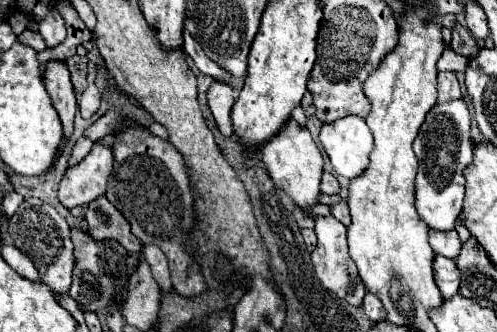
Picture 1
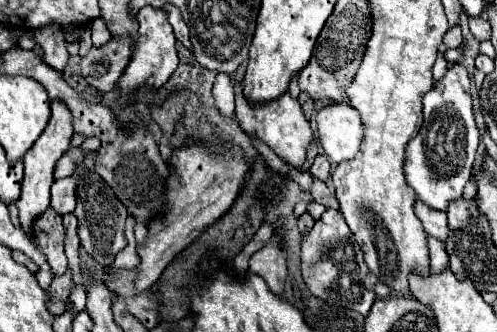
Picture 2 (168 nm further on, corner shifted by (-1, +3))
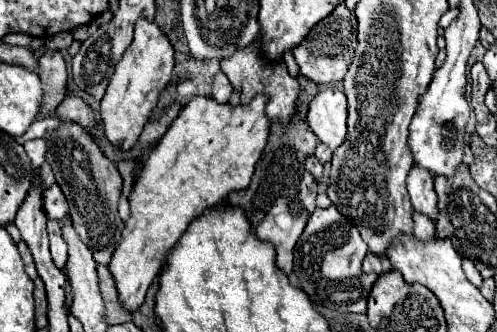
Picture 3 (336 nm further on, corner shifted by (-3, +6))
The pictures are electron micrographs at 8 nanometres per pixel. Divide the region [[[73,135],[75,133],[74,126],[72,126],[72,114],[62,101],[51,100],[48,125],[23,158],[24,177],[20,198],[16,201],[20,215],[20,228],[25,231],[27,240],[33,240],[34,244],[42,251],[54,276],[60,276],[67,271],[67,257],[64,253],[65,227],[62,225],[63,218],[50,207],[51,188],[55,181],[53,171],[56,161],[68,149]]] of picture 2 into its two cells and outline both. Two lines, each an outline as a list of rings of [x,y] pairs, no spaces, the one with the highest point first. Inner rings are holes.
[[[51,100],[51,114],[48,125],[46,125],[44,131],[42,131],[37,141],[30,147],[29,152],[23,158],[24,177],[20,198],[16,201],[16,205],[18,205],[17,208],[20,215],[20,228],[25,231],[27,240],[33,240],[33,225],[35,221],[46,209],[50,208],[51,188],[55,181],[55,177],[53,177],[54,165],[68,149],[73,135],[75,133],[74,126],[72,126],[72,114],[70,114],[66,105],[63,105],[62,101]]]
[[[50,207],[33,225],[33,242],[42,251],[54,276],[67,271],[67,257],[64,253],[65,227],[62,220],[62,216]]]

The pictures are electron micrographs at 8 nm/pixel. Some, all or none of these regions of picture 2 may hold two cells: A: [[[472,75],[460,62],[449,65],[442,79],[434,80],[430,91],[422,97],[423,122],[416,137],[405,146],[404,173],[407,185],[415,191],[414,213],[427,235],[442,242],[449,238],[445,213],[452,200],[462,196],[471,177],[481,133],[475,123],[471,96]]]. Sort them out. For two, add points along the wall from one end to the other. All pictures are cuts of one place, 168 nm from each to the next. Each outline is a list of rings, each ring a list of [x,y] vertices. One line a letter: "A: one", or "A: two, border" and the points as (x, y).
A: two, border (417, 200), (419, 199), (425, 204), (444, 212)

